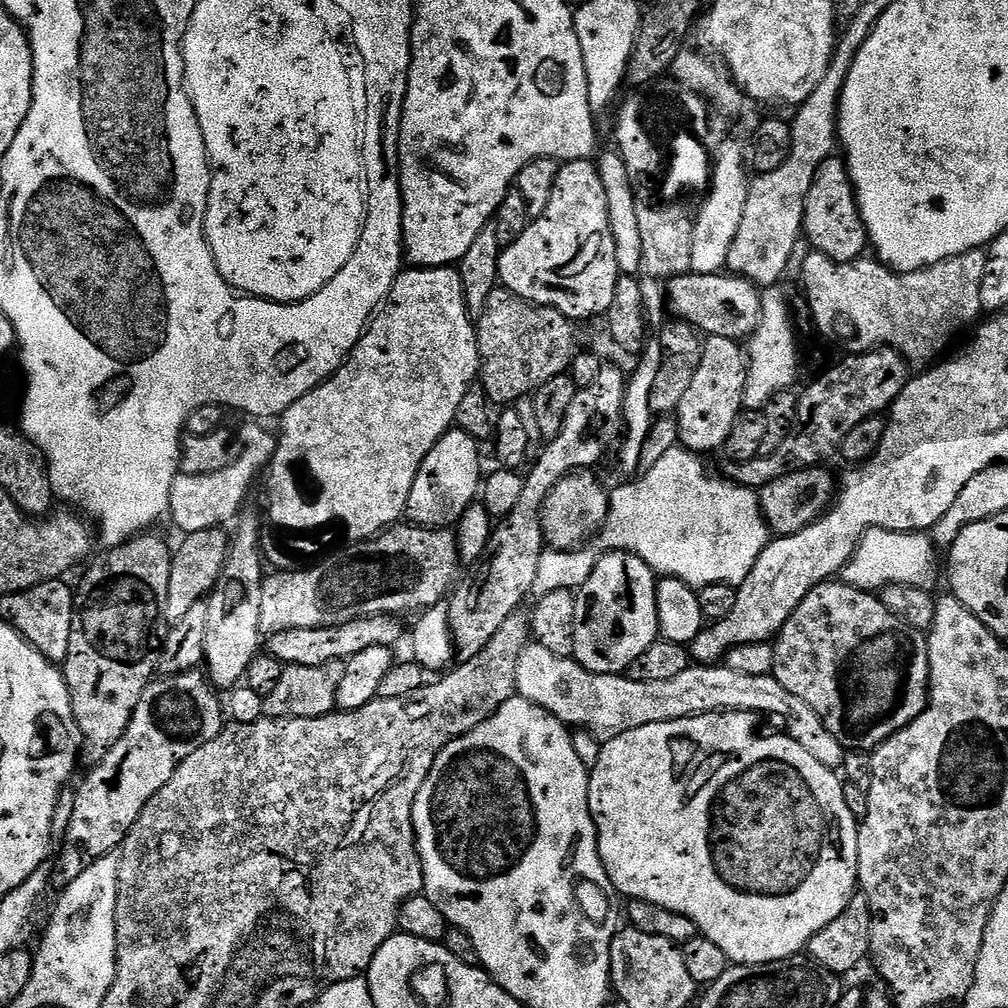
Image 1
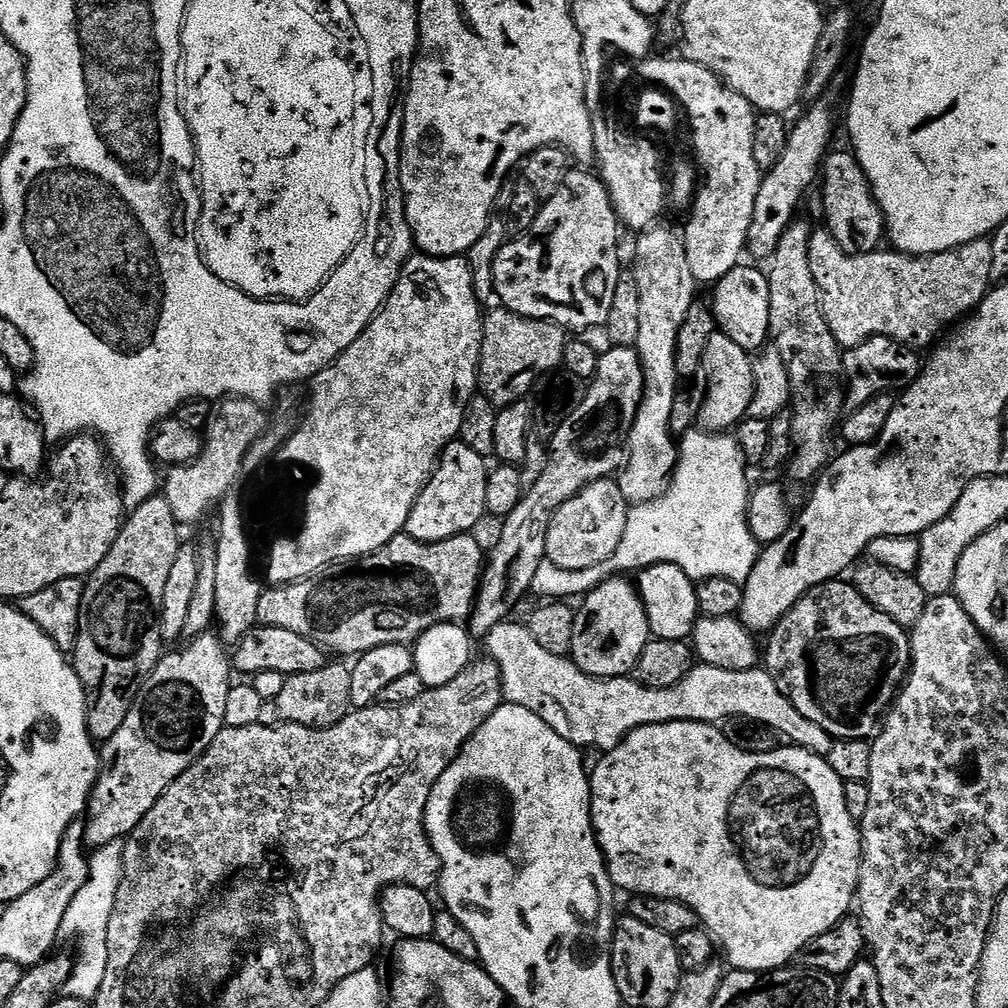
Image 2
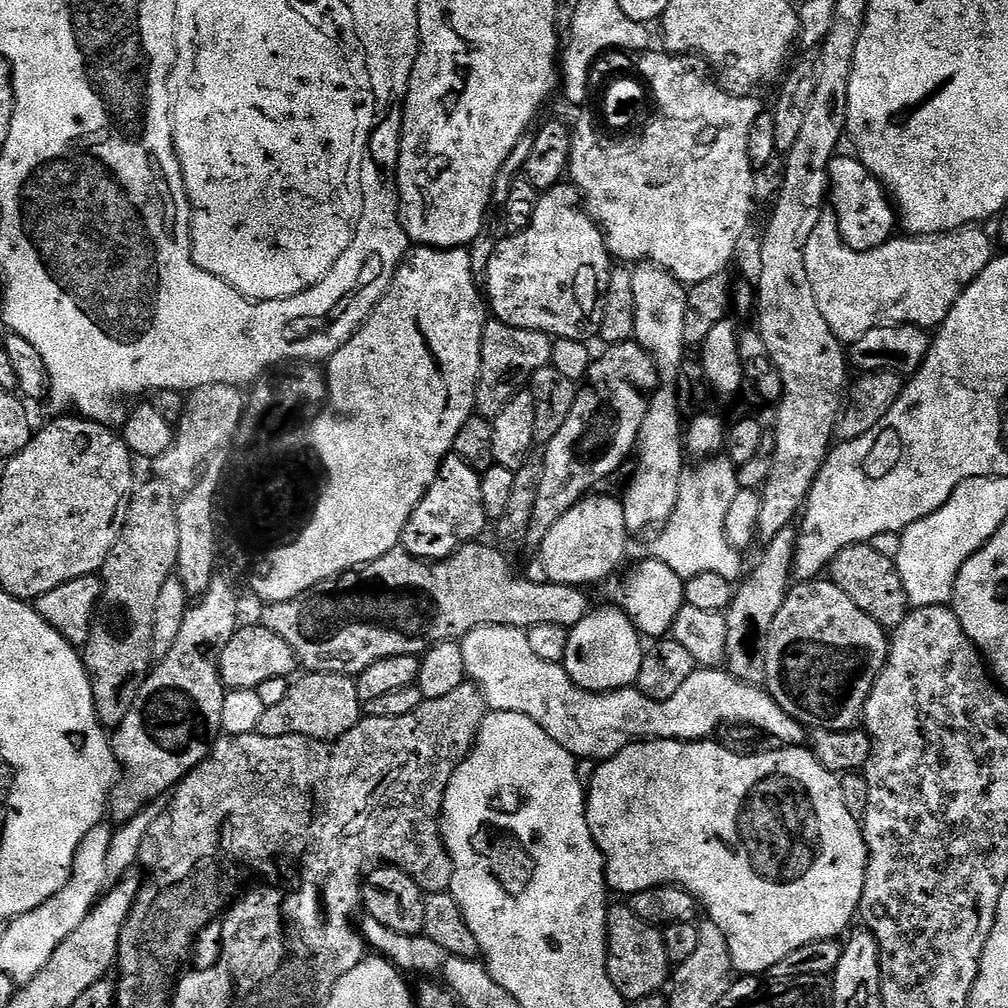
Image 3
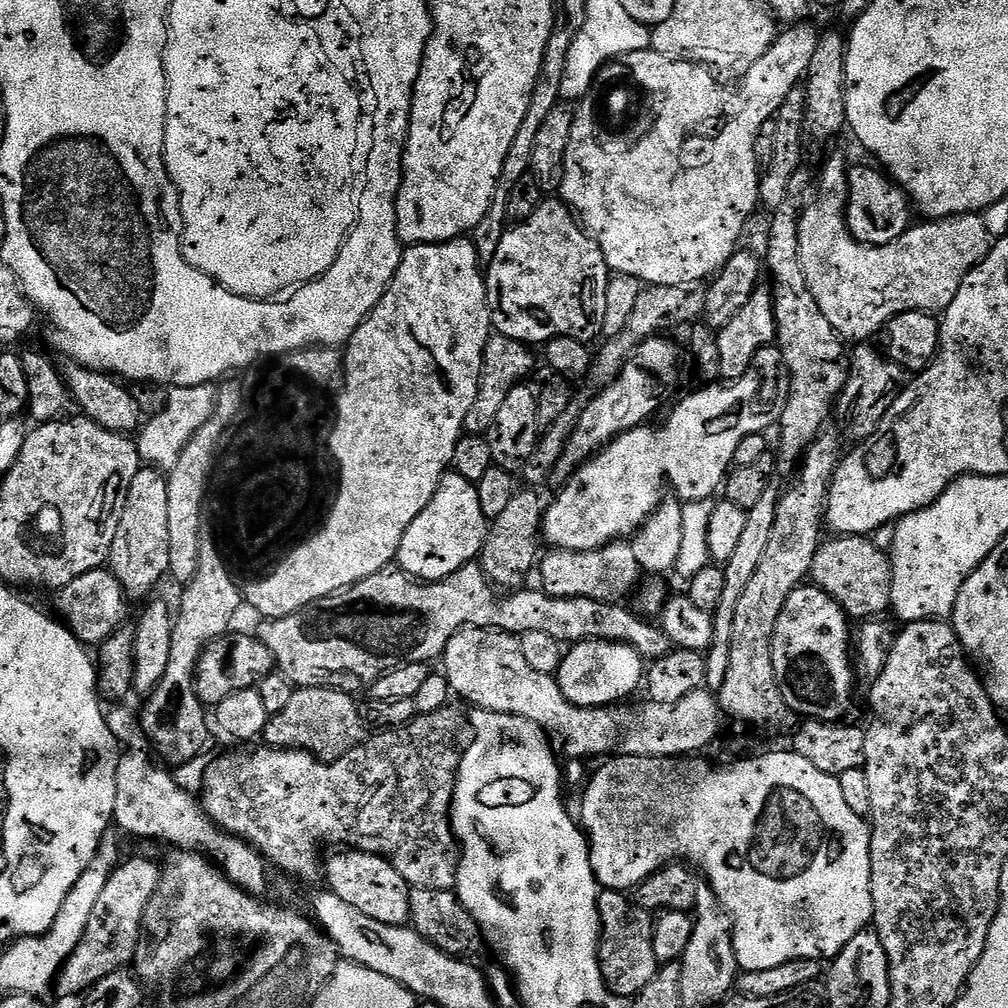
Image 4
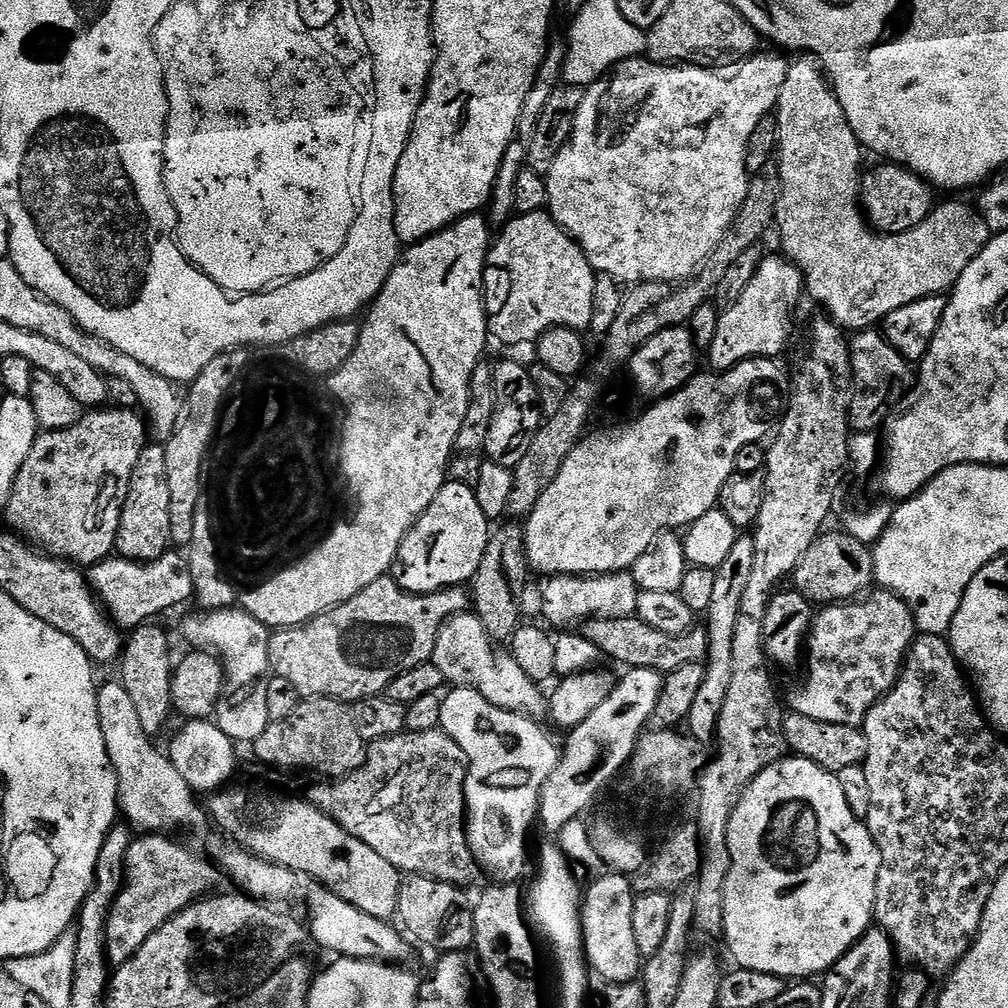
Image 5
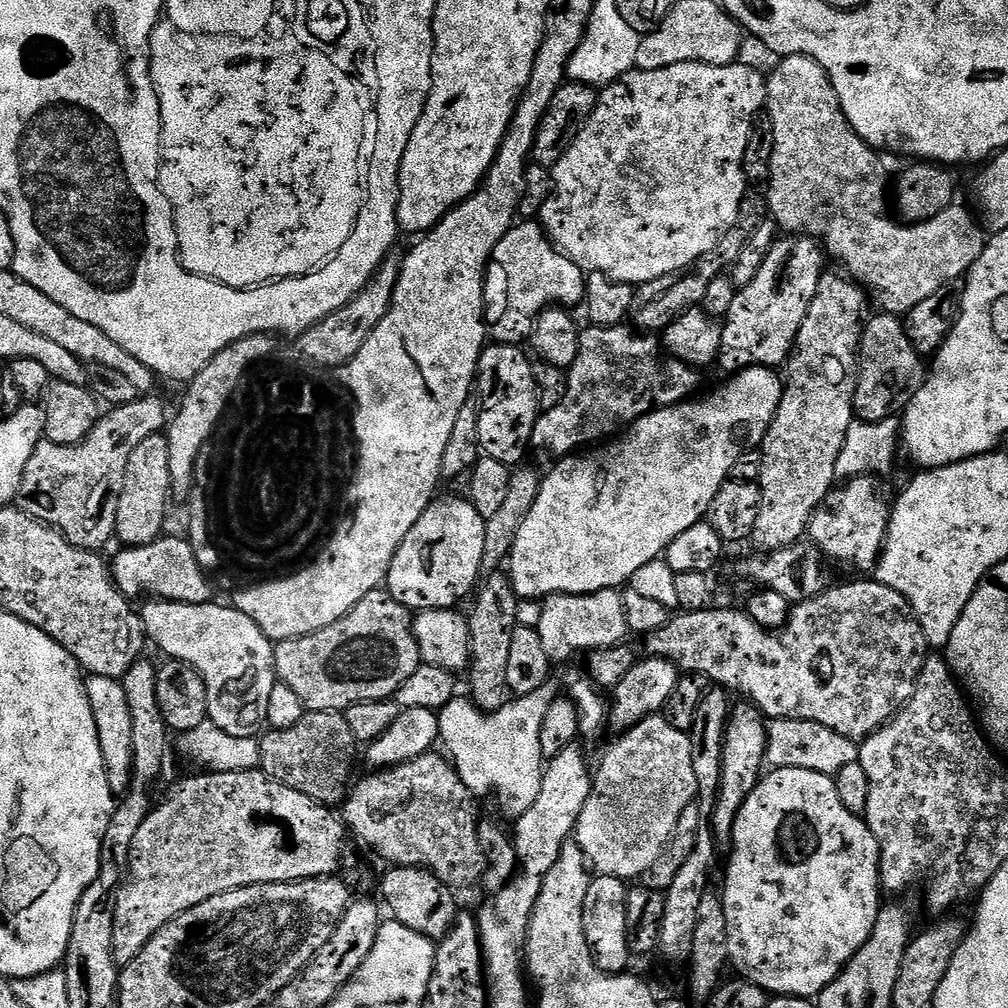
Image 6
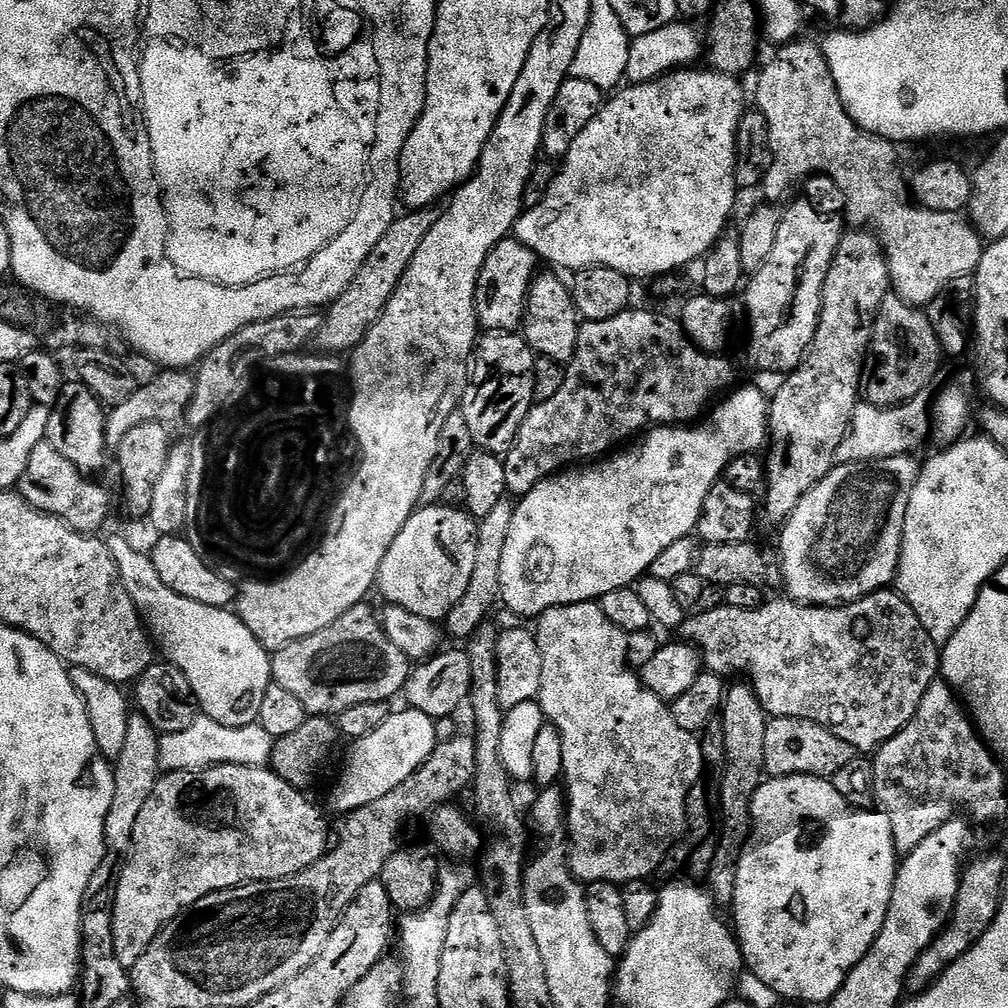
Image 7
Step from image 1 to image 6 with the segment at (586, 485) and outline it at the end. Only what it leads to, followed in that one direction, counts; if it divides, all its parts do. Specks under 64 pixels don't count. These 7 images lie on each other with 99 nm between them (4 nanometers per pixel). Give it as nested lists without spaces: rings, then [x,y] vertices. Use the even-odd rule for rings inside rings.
[[[607,588],[581,596],[550,596],[543,601],[540,610],[540,627],[538,629],[542,638],[542,646],[546,646],[549,661],[568,660],[579,652],[589,654],[600,648],[613,648],[629,635],[624,609],[624,597],[617,589]]]

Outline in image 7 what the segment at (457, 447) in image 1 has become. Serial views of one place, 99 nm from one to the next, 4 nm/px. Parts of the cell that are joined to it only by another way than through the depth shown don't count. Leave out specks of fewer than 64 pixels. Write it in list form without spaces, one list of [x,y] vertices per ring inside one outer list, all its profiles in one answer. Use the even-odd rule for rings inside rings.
[[[443,502],[417,507],[412,517],[402,526],[398,538],[386,550],[386,558],[382,558],[378,577],[378,592],[388,599],[389,605],[410,610],[410,614],[418,614],[433,622],[440,622],[448,612],[466,594],[466,586],[470,586],[470,578],[474,574],[474,558],[478,555],[478,524],[463,507],[449,506]]]

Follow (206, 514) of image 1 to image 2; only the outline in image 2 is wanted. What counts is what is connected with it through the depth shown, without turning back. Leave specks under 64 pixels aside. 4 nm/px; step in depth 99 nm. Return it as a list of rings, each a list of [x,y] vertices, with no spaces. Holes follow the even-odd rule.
[[[240,397],[225,398],[215,405],[206,429],[204,452],[193,464],[184,464],[181,468],[171,469],[167,473],[169,476],[165,480],[163,477],[162,480],[162,495],[166,502],[170,502],[170,510],[174,510],[177,524],[181,526],[196,524],[207,512],[215,513],[217,511],[218,505],[224,500],[224,496],[230,491],[232,484],[242,476],[245,455],[249,452],[250,446],[268,428],[270,416],[267,411],[264,411],[266,410],[261,405]]]

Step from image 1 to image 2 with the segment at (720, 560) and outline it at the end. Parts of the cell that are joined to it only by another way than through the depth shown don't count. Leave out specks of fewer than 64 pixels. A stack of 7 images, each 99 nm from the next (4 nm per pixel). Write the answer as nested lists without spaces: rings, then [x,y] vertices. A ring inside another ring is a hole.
[[[689,430],[679,437],[678,449],[675,472],[668,481],[668,488],[652,501],[629,507],[622,540],[618,542],[618,550],[614,550],[611,558],[598,566],[590,566],[590,570],[562,570],[546,558],[534,574],[531,591],[533,597],[544,596],[540,598],[548,602],[568,602],[573,599],[571,596],[583,598],[613,574],[636,574],[655,564],[678,566],[678,570],[686,573],[693,582],[722,578],[743,585],[750,578],[750,570],[754,570],[756,565],[758,545],[748,526],[750,483],[748,484],[748,476],[744,473],[746,457],[741,452],[735,435]]]

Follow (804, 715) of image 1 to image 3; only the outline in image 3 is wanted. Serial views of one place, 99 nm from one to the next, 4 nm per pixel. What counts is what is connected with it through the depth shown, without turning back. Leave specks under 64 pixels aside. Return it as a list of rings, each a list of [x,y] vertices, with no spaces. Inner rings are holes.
[[[487,624],[470,630],[459,641],[459,645],[464,675],[480,689],[485,705],[491,711],[522,714],[538,722],[538,726],[542,726],[542,730],[546,730],[546,734],[550,734],[550,738],[554,738],[558,746],[579,759],[603,762],[618,754],[618,750],[635,744],[638,740],[706,740],[713,735],[715,728],[720,728],[723,724],[749,724],[750,727],[780,740],[776,742],[784,746],[800,746],[806,740],[804,725],[786,714],[786,710],[778,706],[776,699],[767,690],[747,684],[745,680],[739,680],[731,672],[720,668],[697,667],[696,672],[690,674],[690,678],[686,678],[685,684],[670,698],[651,700],[635,686],[619,688],[613,692],[588,692],[585,688],[578,687],[570,674],[566,674],[563,664],[542,662],[542,658],[534,654],[528,633],[522,628]]]

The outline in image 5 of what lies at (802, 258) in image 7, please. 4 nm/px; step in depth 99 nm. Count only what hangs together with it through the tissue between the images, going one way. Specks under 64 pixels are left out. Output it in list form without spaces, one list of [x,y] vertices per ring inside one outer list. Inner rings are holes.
[[[780,254],[765,255],[754,278],[750,278],[750,286],[742,290],[742,298],[721,311],[718,334],[714,334],[714,342],[706,349],[706,356],[712,363],[709,365],[715,371],[728,372],[747,360],[780,358],[792,336],[788,325],[792,311],[800,300],[800,292],[802,296],[804,291],[804,275],[791,260]]]

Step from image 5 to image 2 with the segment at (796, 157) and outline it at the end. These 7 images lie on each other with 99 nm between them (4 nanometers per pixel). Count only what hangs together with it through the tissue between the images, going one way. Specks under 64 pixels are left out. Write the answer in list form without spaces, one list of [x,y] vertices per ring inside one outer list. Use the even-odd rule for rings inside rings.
[[[826,230],[813,231],[808,239],[810,274],[814,274],[820,309],[841,349],[858,346],[871,336],[885,336],[913,350],[927,349],[990,291],[991,239],[966,242],[966,246],[929,256],[884,251],[848,256]]]

